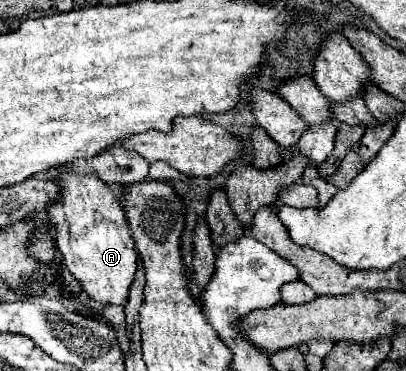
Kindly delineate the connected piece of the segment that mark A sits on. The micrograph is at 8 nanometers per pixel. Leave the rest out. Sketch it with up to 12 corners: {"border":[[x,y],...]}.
{"border":[[64,173],[48,207],[82,291],[124,305],[138,251],[118,195]]}

